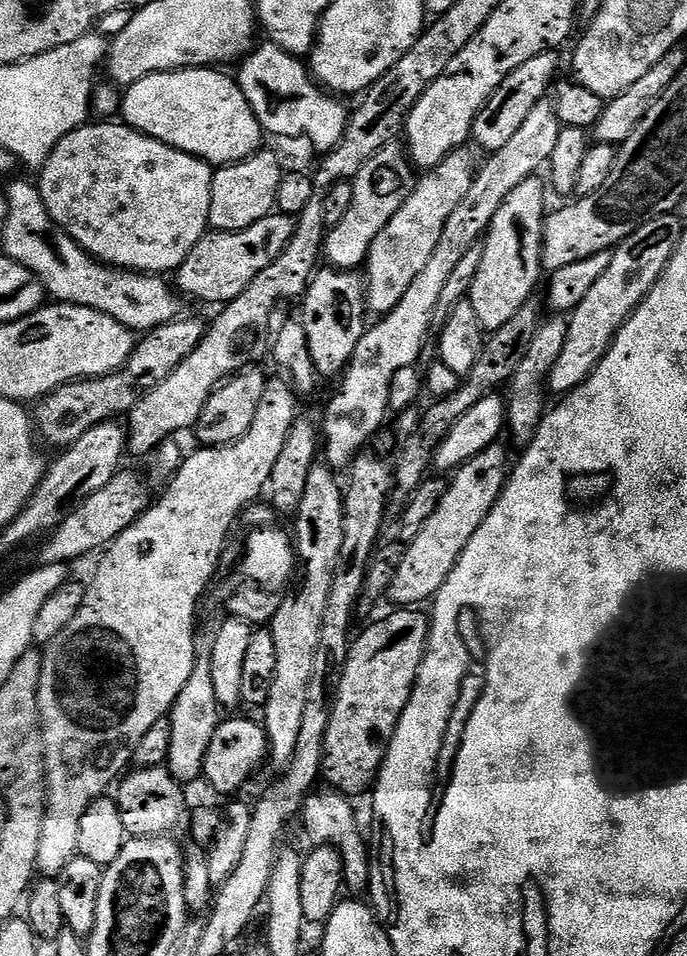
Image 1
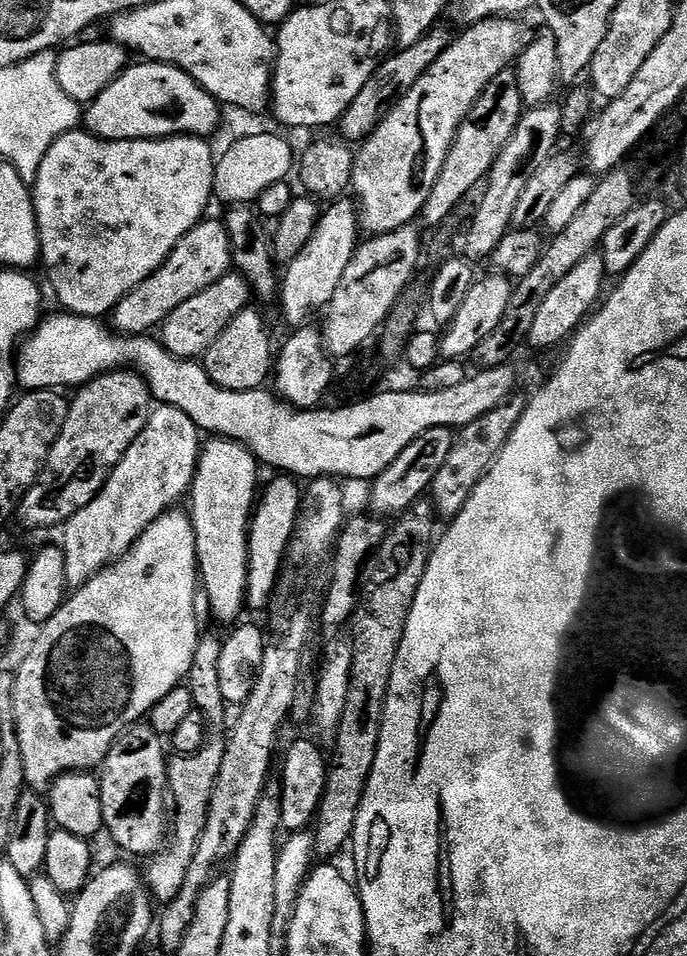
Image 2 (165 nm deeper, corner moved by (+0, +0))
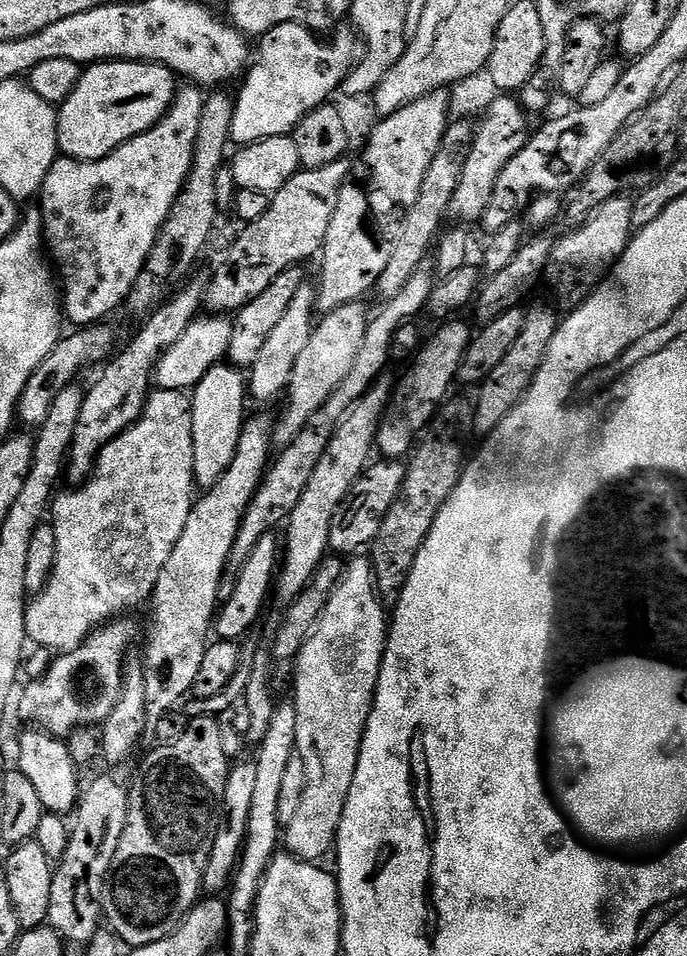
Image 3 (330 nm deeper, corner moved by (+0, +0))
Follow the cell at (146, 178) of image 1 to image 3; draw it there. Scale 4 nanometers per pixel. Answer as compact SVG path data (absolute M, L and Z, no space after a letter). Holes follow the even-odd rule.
M184 87L177 91L168 115L150 130L128 140L100 160L56 159L46 174L46 182L40 187L38 207L43 223L44 246L55 266L63 313L67 321L69 318L76 326L99 323L127 301L160 228L184 188L184 179L192 165L194 142L198 138L198 118L202 118L205 98L199 87Z

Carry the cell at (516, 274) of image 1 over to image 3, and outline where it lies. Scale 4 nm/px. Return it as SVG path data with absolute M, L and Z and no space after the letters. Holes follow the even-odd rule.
M452 322L441 323L444 325L429 340L427 337L426 343L415 353L411 361L412 369L405 374L404 381L395 389L384 419L380 422L380 428L376 431L375 447L381 452L379 454L381 457L390 460L407 457L413 451L418 437L432 423L438 405L449 395L448 387L456 380L456 371L462 362L462 354L466 354L473 333L468 332L464 324L448 323Z

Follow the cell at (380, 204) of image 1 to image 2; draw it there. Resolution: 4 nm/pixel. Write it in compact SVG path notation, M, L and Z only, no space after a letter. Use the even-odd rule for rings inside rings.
M345 202L331 205L329 212L325 211L316 223L310 242L287 265L288 273L283 273L279 300L284 306L284 320L289 329L299 330L309 323L308 320L316 311L327 309L334 298L334 290L342 282L342 274L346 274L346 266L354 258L358 245L362 240L362 228L358 223L358 212Z

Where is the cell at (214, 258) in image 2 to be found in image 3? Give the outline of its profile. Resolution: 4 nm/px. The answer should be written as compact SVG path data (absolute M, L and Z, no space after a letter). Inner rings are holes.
M99 322L81 327L73 336L65 335L54 346L54 350L50 350L50 354L40 363L38 370L30 374L22 390L18 405L19 423L21 420L22 423L32 424L32 426L41 424L46 414L50 414L50 406L54 406L54 398L58 398L63 388L77 379L76 375L83 368L96 363L99 365L109 359L114 347L112 348L112 332L106 325L107 323Z

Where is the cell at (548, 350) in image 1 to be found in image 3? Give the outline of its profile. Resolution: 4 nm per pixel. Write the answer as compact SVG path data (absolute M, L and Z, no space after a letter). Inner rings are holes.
M621 194L602 202L588 216L587 220L575 225L559 241L552 245L552 253L548 259L546 269L546 284L552 287L551 299L561 309L571 309L573 306L583 304L586 291L595 289L601 280L605 279L610 265L626 250L629 240L634 235L632 226L633 201L627 195Z

